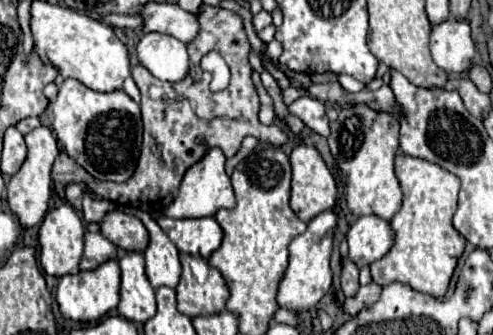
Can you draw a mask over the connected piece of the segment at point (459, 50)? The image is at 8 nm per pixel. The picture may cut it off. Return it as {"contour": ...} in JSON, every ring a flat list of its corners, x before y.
{"contour":[[447,19,431,29,431,55,447,73,461,73,471,67,475,55,469,23,465,19]]}

